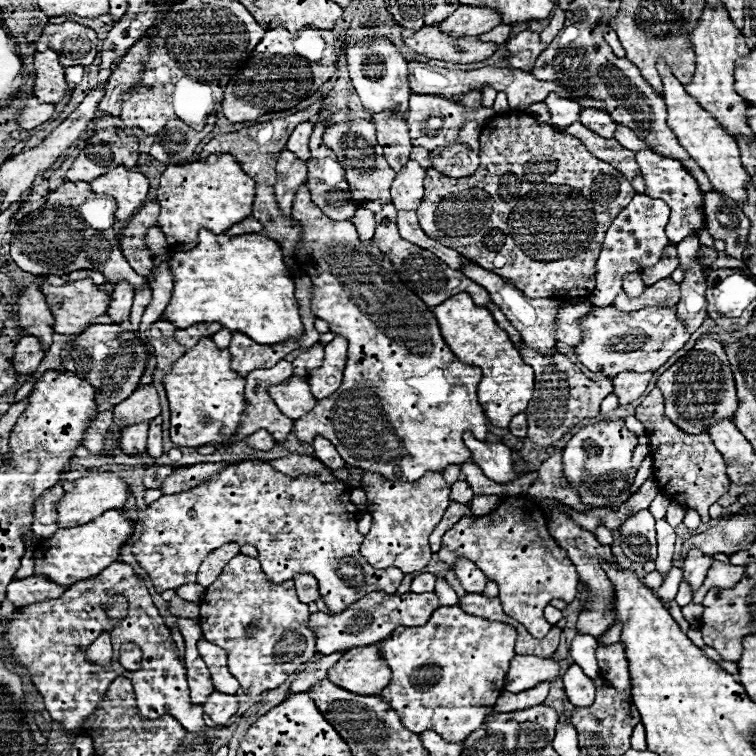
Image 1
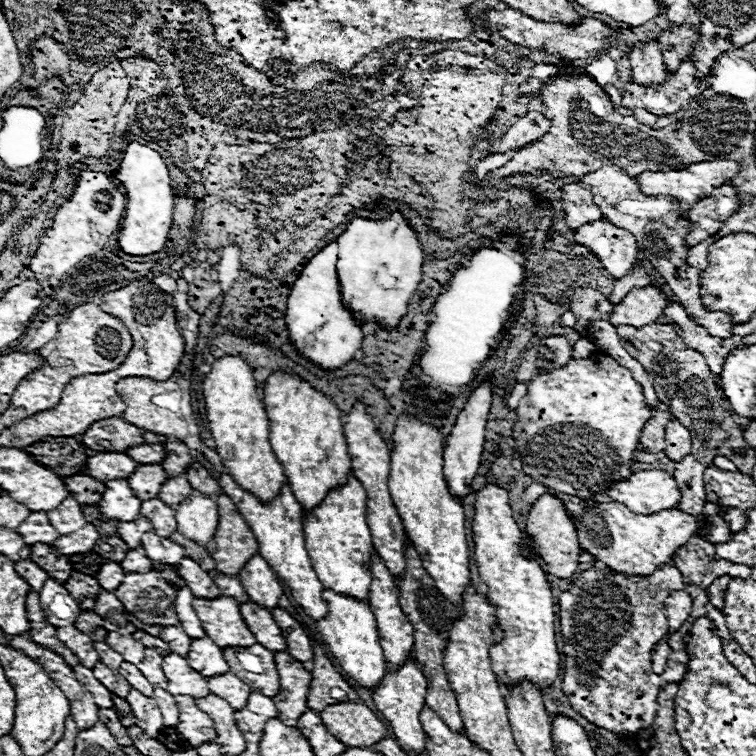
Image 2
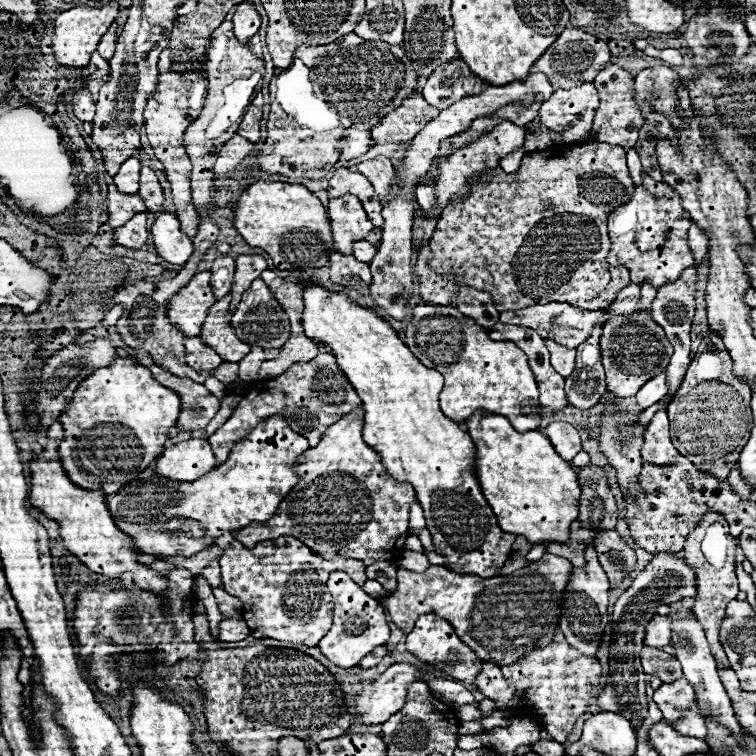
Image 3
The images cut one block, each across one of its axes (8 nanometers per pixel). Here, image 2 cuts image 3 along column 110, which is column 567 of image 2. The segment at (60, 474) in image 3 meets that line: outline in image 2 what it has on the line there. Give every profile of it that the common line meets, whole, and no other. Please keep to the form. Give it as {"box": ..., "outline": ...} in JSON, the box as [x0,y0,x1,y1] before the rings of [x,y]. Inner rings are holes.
{"box":[524,494,582,578],"outline":[[[544,494],[536,500],[536,504],[532,506],[532,510],[528,514],[524,532],[526,532],[526,546],[542,558],[542,568],[548,574],[552,574],[556,578],[568,578],[574,574],[574,570],[578,566],[578,556],[582,550],[578,546],[574,522],[568,518],[562,502],[556,496]]]}

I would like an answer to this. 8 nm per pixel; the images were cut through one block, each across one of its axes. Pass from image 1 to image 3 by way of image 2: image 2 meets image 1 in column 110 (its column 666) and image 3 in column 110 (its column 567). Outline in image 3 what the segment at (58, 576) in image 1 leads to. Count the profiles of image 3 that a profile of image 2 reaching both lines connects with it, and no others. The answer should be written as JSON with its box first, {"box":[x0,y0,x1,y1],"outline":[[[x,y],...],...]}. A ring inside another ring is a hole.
{"box":[108,416,308,556],"outline":[[[272,416],[272,420],[264,420],[258,424],[236,448],[232,448],[230,458],[216,468],[216,472],[208,472],[204,480],[194,480],[192,484],[176,482],[160,476],[152,476],[148,480],[134,480],[122,486],[122,490],[108,498],[108,508],[114,516],[114,522],[130,536],[134,538],[134,544],[144,554],[156,554],[156,556],[194,556],[202,548],[208,548],[220,538],[224,532],[236,532],[240,528],[246,528],[252,522],[266,522],[270,520],[278,504],[284,500],[284,496],[296,486],[298,474],[296,474],[296,460],[300,452],[306,452],[308,440],[304,436],[298,436],[280,420],[280,416]]]}

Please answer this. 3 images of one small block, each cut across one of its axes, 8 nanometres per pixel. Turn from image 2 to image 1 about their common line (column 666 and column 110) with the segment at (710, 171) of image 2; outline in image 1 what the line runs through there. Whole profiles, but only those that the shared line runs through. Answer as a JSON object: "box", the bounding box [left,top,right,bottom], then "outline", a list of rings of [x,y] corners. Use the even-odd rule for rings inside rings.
{"box":[90,166,148,220],"outline":[[[118,166],[116,170],[102,174],[100,178],[92,180],[90,186],[94,192],[110,194],[116,200],[118,220],[128,220],[144,204],[148,194],[148,178],[124,166]]]}

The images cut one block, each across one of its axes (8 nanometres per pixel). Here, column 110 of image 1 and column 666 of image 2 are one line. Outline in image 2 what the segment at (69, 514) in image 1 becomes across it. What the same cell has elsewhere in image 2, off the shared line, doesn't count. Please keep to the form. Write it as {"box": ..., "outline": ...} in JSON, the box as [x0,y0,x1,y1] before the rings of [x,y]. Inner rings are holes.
{"box":[606,470,680,514],"outline":[[[638,470],[630,478],[614,482],[606,496],[614,502],[626,504],[632,512],[654,514],[658,510],[672,510],[680,502],[676,480],[664,470]]]}

